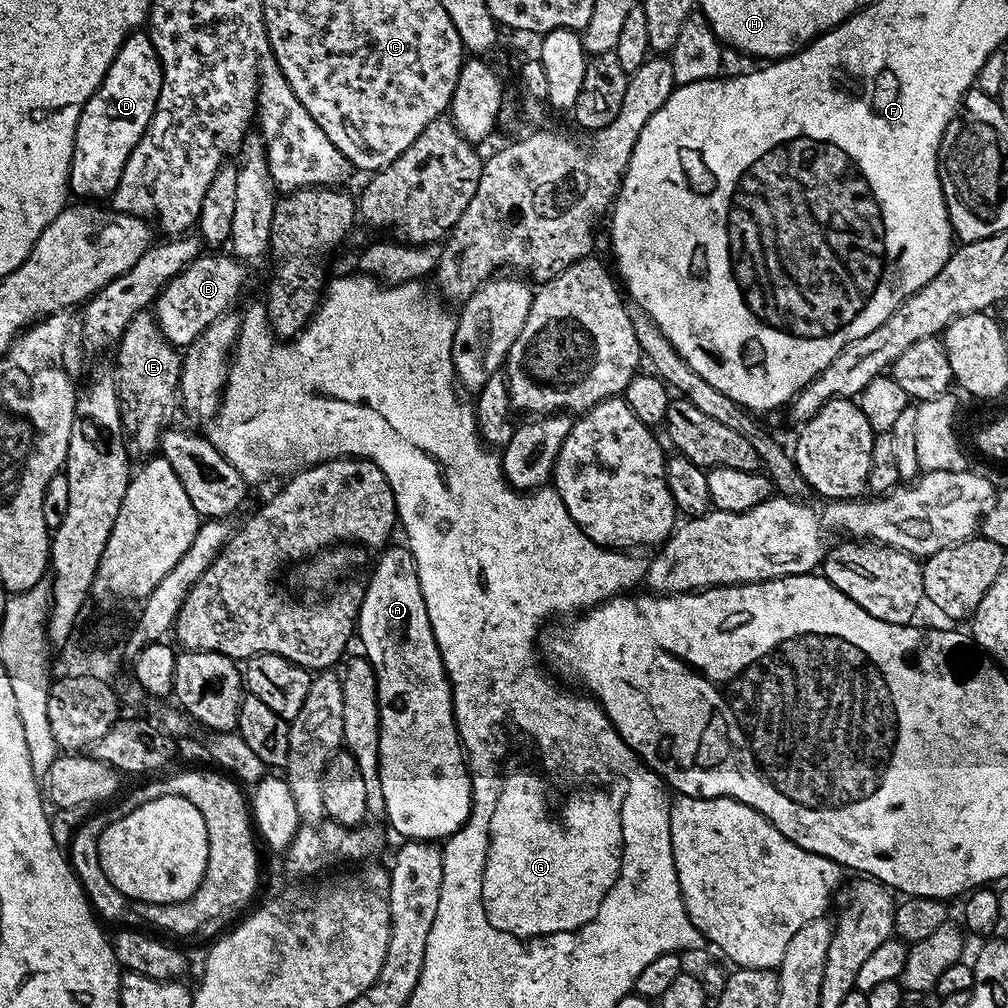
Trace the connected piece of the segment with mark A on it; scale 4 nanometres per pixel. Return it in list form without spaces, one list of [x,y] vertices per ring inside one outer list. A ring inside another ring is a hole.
[[[388,546],[379,553],[380,556],[376,560],[376,565],[372,568],[372,577],[369,578],[368,584],[364,588],[364,597],[362,598],[362,606],[360,607],[360,613],[356,619],[356,632],[358,633],[358,644],[364,647],[363,655],[366,659],[372,663],[372,669],[376,671],[376,701],[380,706],[380,793],[384,799],[384,811],[383,815],[388,816],[388,824],[393,828],[394,831],[400,835],[400,838],[404,840],[426,840],[429,842],[444,842],[447,841],[448,837],[454,835],[456,832],[460,831],[468,822],[468,815],[472,813],[472,774],[470,771],[470,765],[466,759],[466,749],[460,739],[460,731],[456,728],[456,710],[452,700],[452,681],[448,678],[448,672],[444,668],[444,659],[442,654],[438,650],[438,642],[434,638],[434,630],[430,626],[430,614],[426,614],[426,598],[422,598],[422,586],[418,582],[418,570],[416,569],[416,563],[412,557],[411,552],[408,551],[407,547],[400,546],[400,548],[392,548],[393,546]]]

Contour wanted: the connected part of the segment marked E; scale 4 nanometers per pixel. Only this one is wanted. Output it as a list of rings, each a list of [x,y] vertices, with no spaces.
[[[148,310],[139,312],[130,322],[130,326],[126,326],[122,338],[115,345],[115,352],[114,379],[120,403],[124,448],[129,457],[148,458],[160,447],[160,437],[166,428],[164,419],[168,412],[177,411],[182,356],[161,336],[153,313]]]

